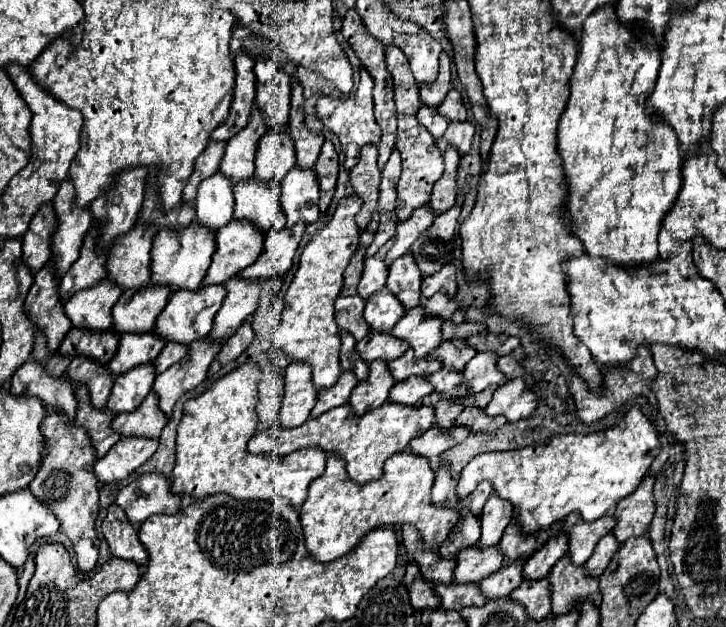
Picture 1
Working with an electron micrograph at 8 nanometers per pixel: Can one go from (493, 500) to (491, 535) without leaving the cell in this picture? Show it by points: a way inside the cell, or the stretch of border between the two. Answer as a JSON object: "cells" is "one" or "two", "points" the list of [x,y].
{"cells":"one","points":[[493,524]]}

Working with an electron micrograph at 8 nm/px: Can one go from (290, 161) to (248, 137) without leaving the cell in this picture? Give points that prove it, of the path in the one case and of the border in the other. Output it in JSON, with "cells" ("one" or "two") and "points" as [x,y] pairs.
{"cells":"two","points":[[254,176],[254,159],[258,148],[258,143],[260,142],[260,139],[269,130]]}

